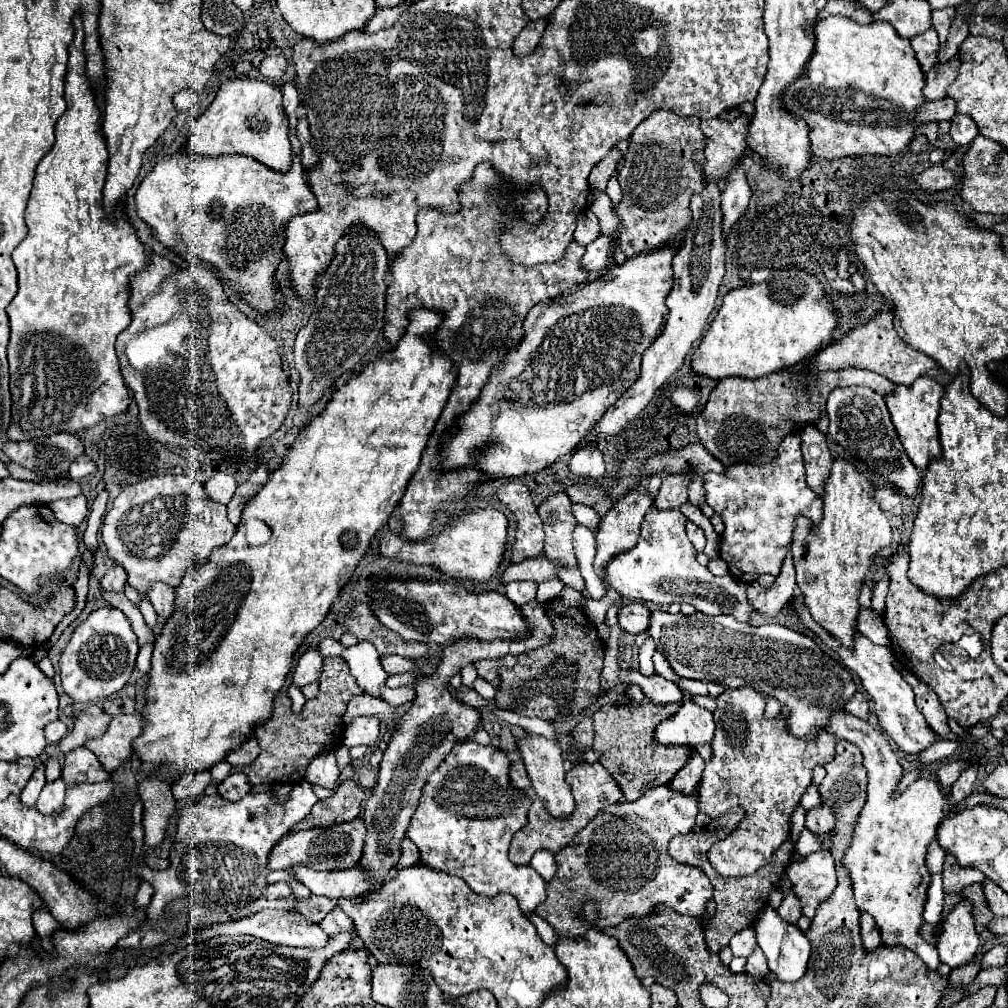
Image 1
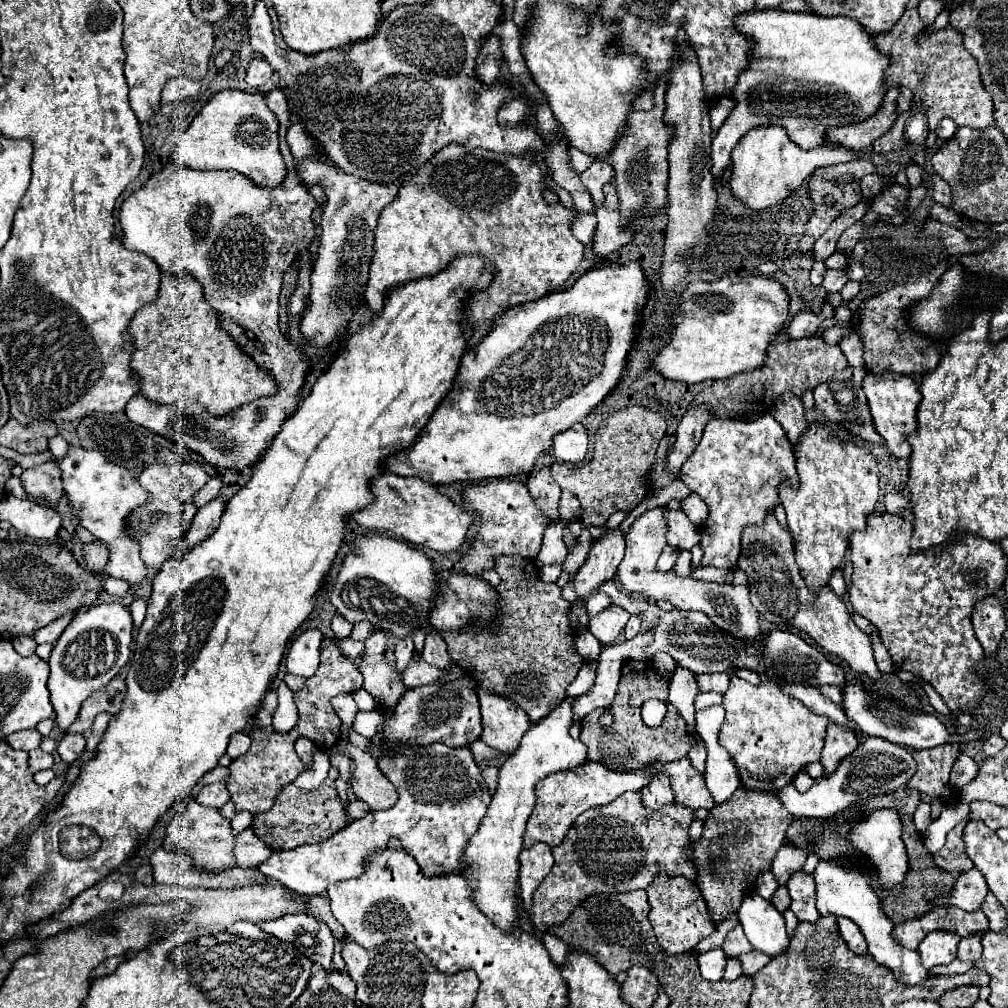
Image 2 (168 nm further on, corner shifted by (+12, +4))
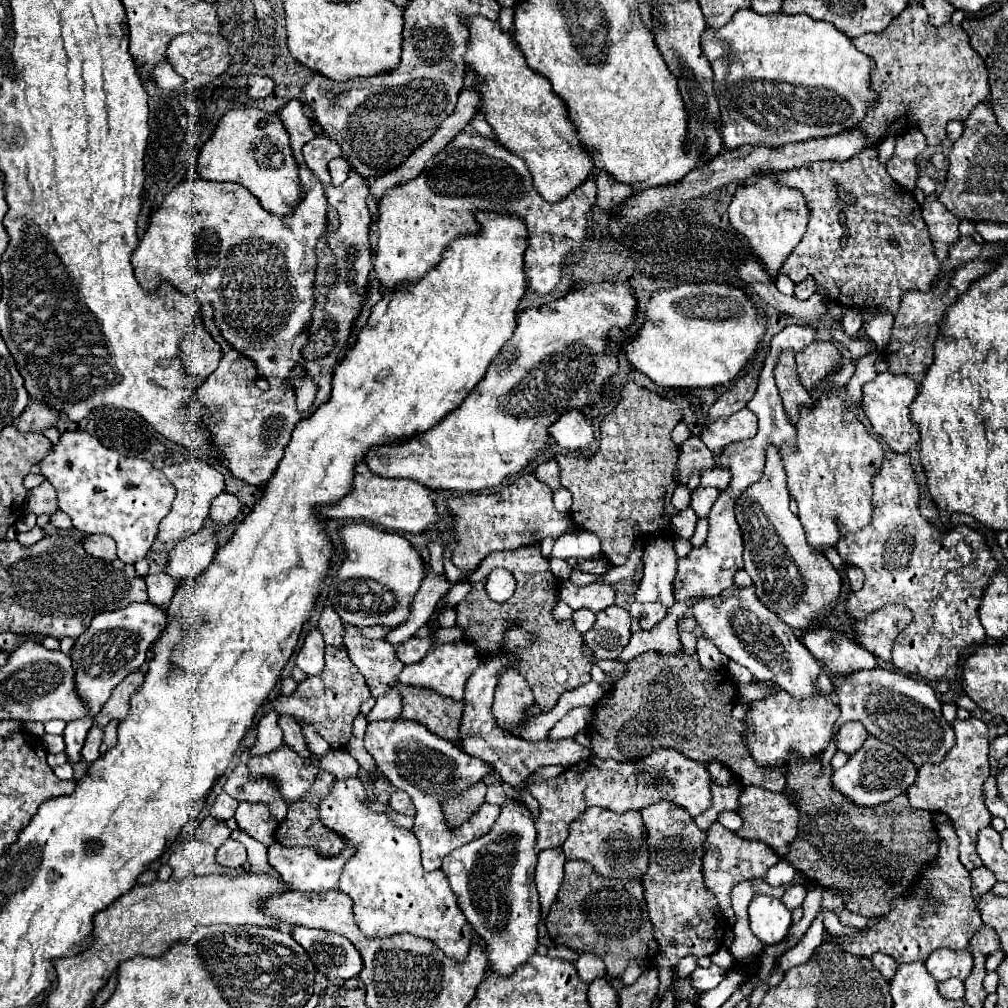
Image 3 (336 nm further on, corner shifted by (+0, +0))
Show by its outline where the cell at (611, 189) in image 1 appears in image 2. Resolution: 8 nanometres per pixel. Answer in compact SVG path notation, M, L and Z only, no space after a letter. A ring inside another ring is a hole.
M577 211L577 213L573 215L571 231L573 231L573 235L575 235L583 245L589 245L589 243L591 243L593 233L595 233L595 227L597 227L595 215L591 215L591 213L581 213L581 211Z

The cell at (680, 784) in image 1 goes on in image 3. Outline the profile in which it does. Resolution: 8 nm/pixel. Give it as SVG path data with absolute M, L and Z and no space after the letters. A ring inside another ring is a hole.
M653 803L641 811L641 817L649 845L649 865L645 875L641 875L641 885L653 923L653 937L659 943L653 967L659 973L659 995L663 995L673 983L679 959L687 955L709 957L721 947L727 919L721 915L717 899L709 895L703 883L703 843L707 833L697 829L693 817L681 811L681 807L673 807L673 803Z

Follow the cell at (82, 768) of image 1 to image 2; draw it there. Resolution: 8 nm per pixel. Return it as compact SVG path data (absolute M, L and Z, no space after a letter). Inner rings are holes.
M65 735L57 745L57 753L67 765L73 765L83 755L83 749L85 749L83 735Z

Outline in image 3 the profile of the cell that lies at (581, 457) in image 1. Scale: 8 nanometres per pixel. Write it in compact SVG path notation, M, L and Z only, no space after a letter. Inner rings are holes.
M571 409L549 427L549 435L565 449L583 449L593 441L593 427L579 409Z

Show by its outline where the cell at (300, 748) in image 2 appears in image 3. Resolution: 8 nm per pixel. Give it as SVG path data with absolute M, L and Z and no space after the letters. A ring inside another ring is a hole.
M279 715L279 727L283 729L283 735L285 735L285 743L295 751L299 753L301 757L311 757L313 753L305 747L305 741L303 741L303 735L301 735L301 727L297 723L297 719L293 715Z

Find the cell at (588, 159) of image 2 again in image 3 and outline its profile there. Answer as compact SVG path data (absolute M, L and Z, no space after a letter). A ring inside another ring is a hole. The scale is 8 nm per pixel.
M461 131L461 135L425 163L421 175L385 191L379 199L375 215L373 267L387 289L393 289L401 281L415 281L439 263L441 253L451 241L475 235L479 227L475 221L477 211L491 209L497 213L513 213L525 221L529 233L529 247L525 251L527 283L531 283L539 295L545 295L561 281L561 263L585 241L585 213L593 205L593 177L559 203L547 203L537 195L529 169L519 157L493 139Z

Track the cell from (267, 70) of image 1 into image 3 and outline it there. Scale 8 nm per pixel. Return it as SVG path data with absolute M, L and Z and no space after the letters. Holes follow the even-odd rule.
M255 75L255 77L249 77L249 81L247 81L247 93L253 101L265 99L273 91L273 87L275 87L275 83L269 77L257 77Z

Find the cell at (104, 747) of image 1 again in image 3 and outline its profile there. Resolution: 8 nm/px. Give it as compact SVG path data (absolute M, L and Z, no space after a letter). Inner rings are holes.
M111 721L103 729L105 731L105 737L103 737L103 743L101 743L101 753L105 753L107 749L111 749L117 743L117 727L119 727L119 721Z

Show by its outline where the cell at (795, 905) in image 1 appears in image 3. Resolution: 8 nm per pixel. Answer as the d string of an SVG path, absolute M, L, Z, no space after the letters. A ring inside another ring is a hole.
M791 885L791 887L787 887L787 891L783 893L781 901L785 903L785 907L787 907L789 911L793 911L793 909L801 907L805 895L807 895L807 887L805 887L805 885Z

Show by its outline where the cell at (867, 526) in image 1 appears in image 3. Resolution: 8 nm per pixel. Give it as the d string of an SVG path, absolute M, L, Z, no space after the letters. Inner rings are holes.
M823 391L813 407L801 407L799 419L795 421L797 429L797 445L781 445L781 457L787 471L787 485L791 497L797 501L799 507L799 521L805 529L807 541L811 547L823 551L827 545L835 547L841 531L859 531L871 519L871 479L879 471L879 465L885 457L883 445L865 429L865 425L855 417L855 413L845 405L845 401L835 395L833 391Z

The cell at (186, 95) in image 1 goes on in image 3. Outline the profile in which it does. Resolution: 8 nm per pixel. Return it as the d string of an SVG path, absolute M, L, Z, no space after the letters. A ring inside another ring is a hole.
M161 61L155 65L153 69L153 79L157 81L157 85L161 89L169 89L169 91L175 91L175 89L181 89L185 85L185 79L181 79L181 75L177 75L173 71L173 67L169 67L167 61Z

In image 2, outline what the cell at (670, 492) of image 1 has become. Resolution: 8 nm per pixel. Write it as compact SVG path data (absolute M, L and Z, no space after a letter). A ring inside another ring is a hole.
M689 407L689 411L685 413L677 427L675 443L667 457L667 473L679 473L681 465L689 459L689 455L693 455L707 423L709 423L707 407Z

